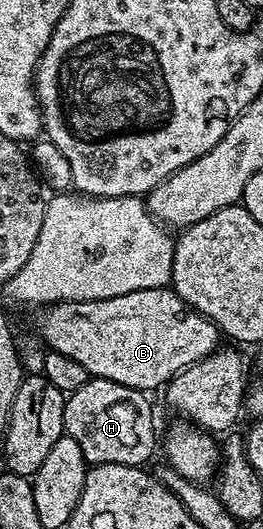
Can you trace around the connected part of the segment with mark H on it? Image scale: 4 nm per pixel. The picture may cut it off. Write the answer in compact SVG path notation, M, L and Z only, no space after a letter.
M90 377L83 387L65 398L63 423L64 436L79 443L86 462L90 466L119 463L120 465L146 464L145 460L159 445L159 429L153 426L153 405L139 389L123 387L111 379Z

